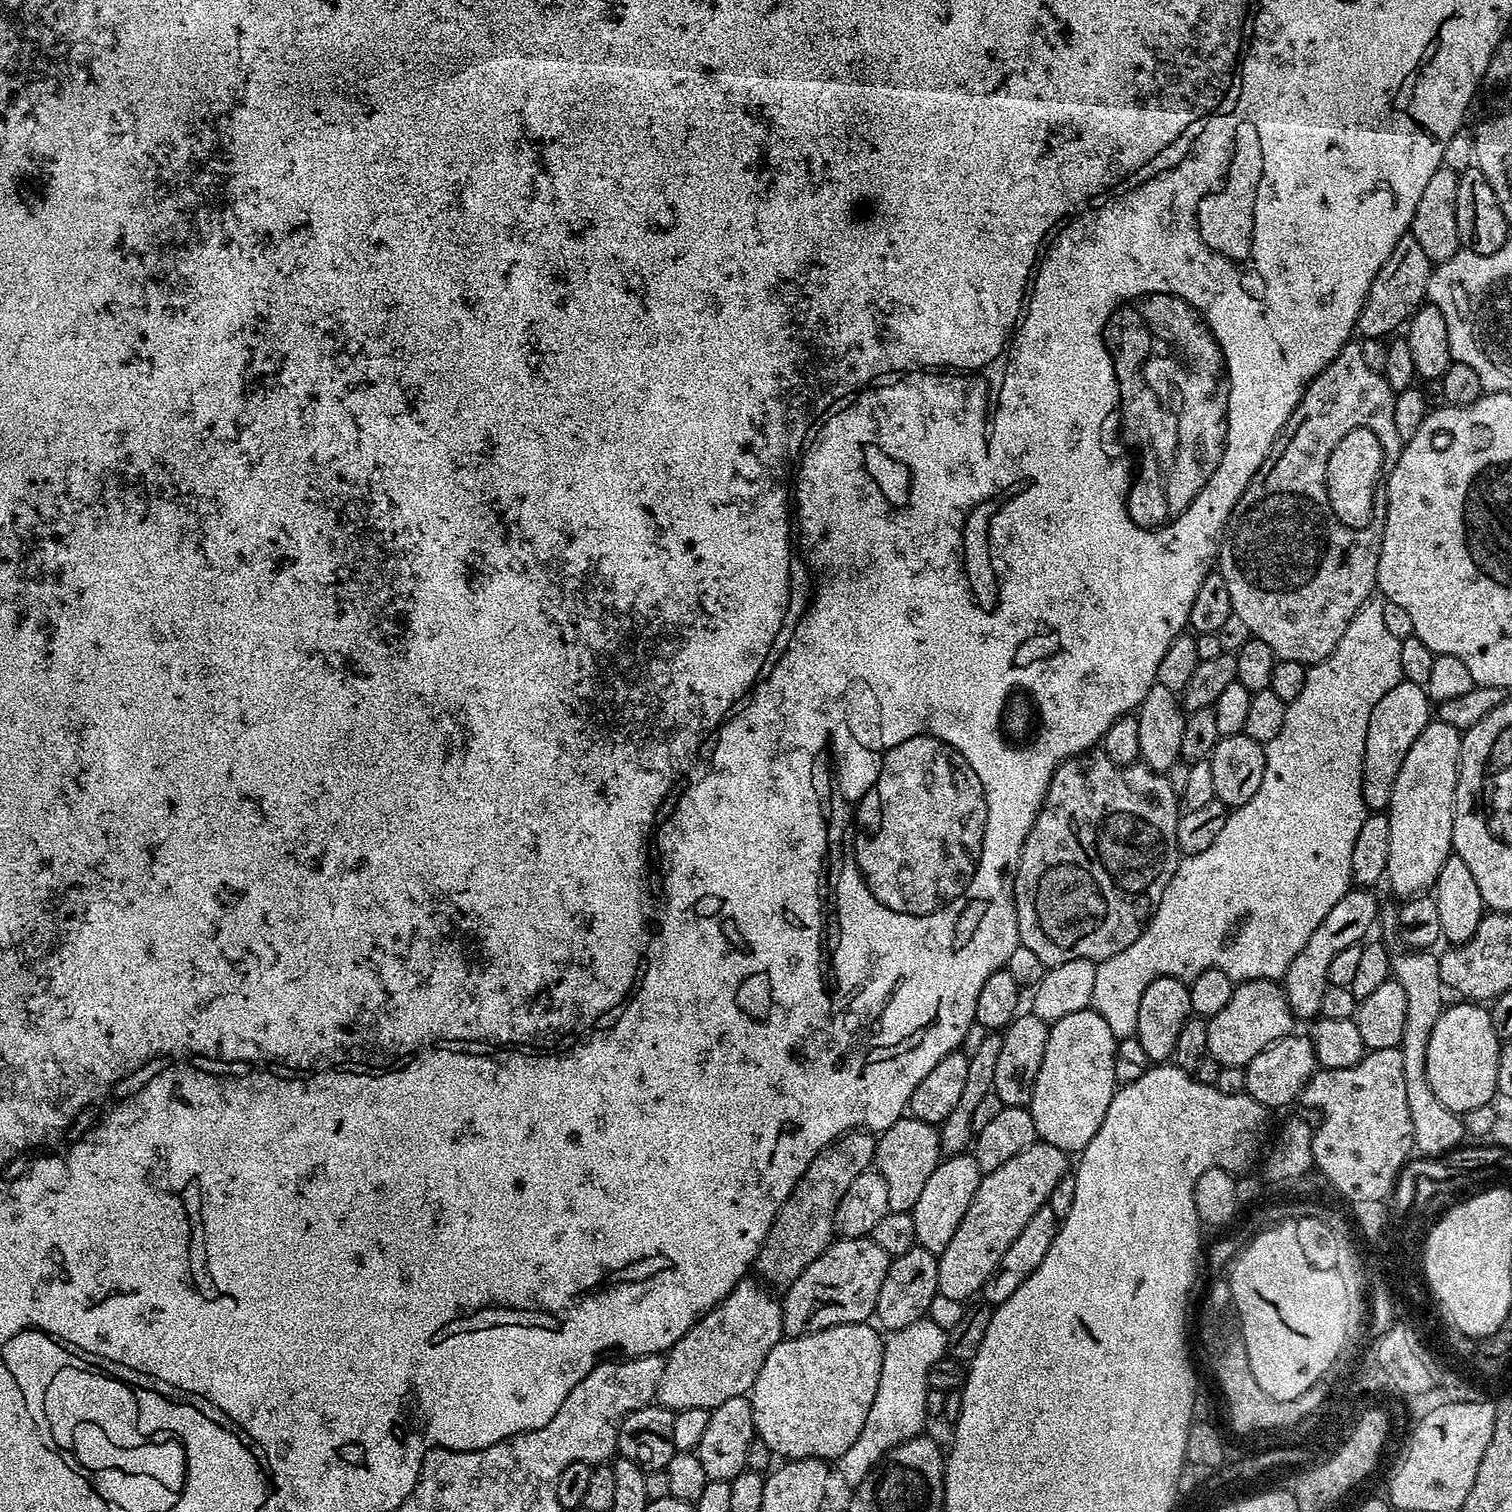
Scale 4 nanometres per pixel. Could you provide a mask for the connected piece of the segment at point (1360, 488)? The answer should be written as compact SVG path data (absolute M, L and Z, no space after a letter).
M1355 428L1342 438L1342 442L1333 444L1328 459L1328 501L1341 522L1351 528L1365 528L1374 519L1372 512L1376 508L1376 483L1384 468L1384 445L1380 437L1375 436L1371 428Z

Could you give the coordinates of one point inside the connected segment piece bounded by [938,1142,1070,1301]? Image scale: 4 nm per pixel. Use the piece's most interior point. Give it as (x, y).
(1007, 1198)

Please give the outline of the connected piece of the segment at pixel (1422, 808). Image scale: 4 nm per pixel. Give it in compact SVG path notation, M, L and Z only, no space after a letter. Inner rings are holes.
M1432 718L1414 738L1414 746L1398 770L1392 797L1386 809L1390 846L1386 883L1400 895L1411 898L1435 885L1443 864L1453 855L1452 827L1456 813L1456 777L1460 774L1462 733L1446 722Z

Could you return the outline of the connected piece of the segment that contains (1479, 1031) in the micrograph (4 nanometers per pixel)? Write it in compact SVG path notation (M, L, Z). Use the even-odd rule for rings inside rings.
M1456 1002L1453 1006L1445 1007L1444 1013L1438 1018L1438 1026L1430 1034L1428 1053L1426 1054L1426 1074L1430 1078L1430 1086L1434 1094L1438 1094L1438 1102L1450 1111L1463 1114L1474 1110L1474 1106L1492 1104L1498 1089L1498 1066L1500 1065L1500 1049L1502 1041L1496 1034L1492 1013L1487 1007L1476 1002Z

